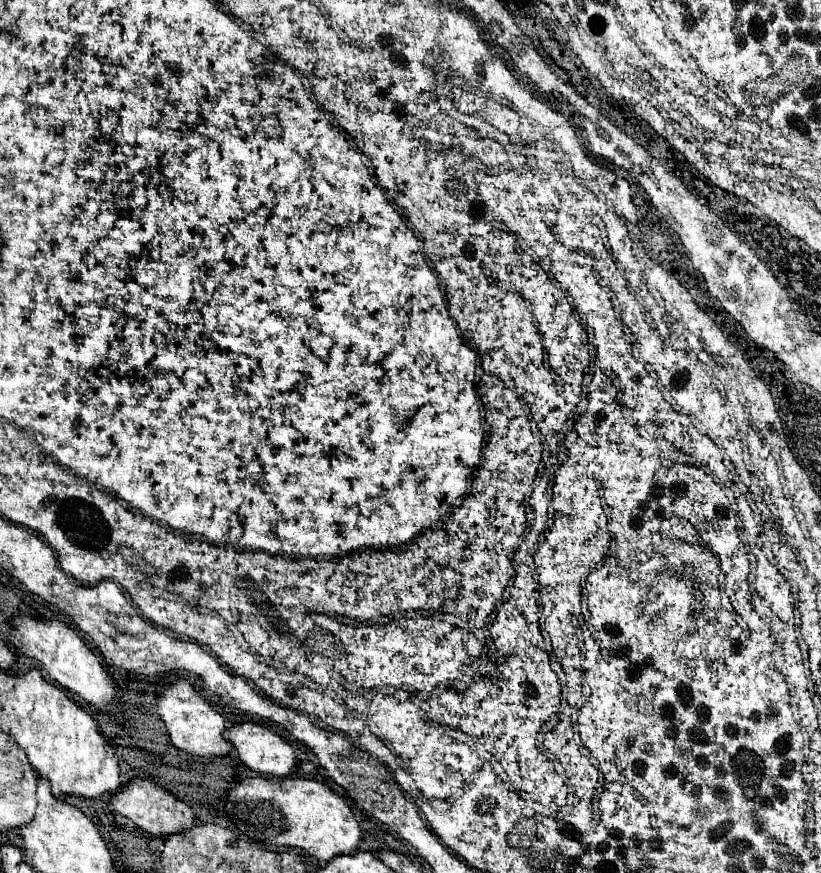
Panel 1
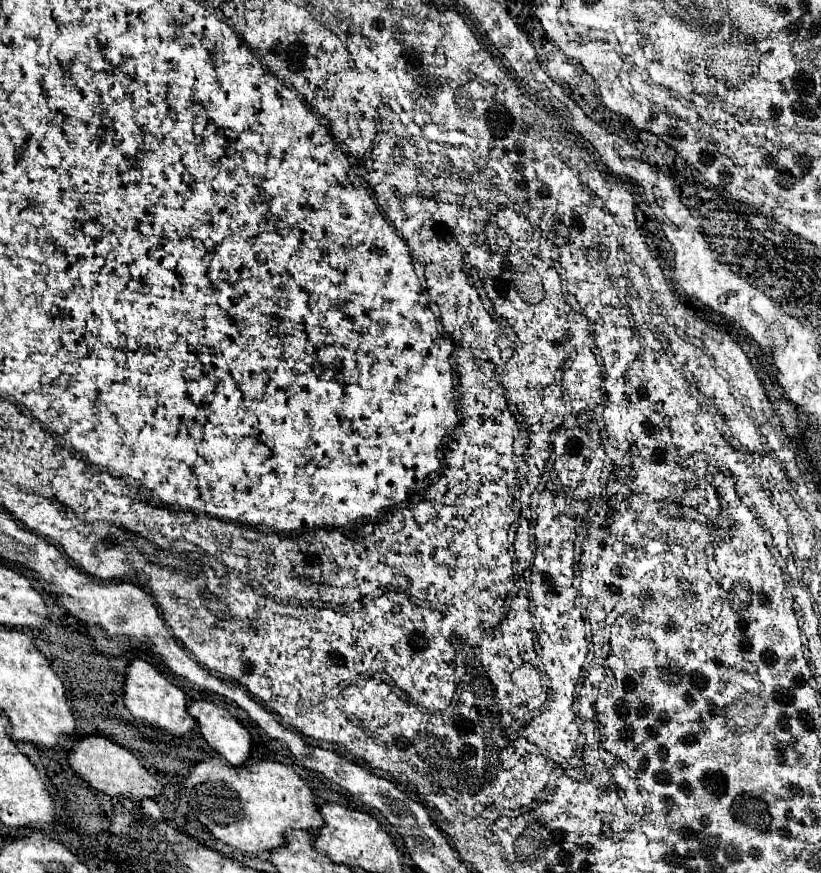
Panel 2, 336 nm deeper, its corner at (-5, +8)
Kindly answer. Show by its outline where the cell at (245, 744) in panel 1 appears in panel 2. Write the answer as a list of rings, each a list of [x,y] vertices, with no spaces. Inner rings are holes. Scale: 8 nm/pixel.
[[[195,700],[187,706],[187,712],[197,720],[205,742],[229,764],[241,766],[247,760],[253,744],[251,734],[225,708],[205,700]]]

